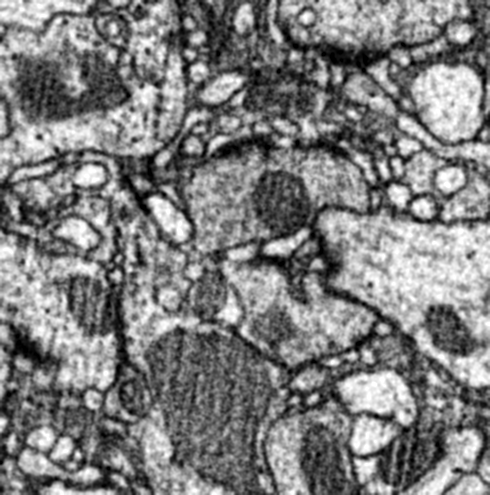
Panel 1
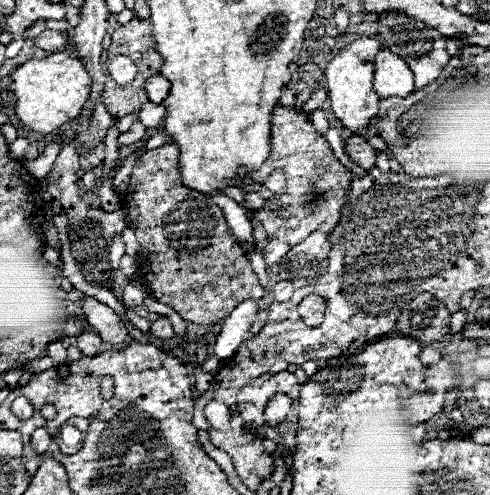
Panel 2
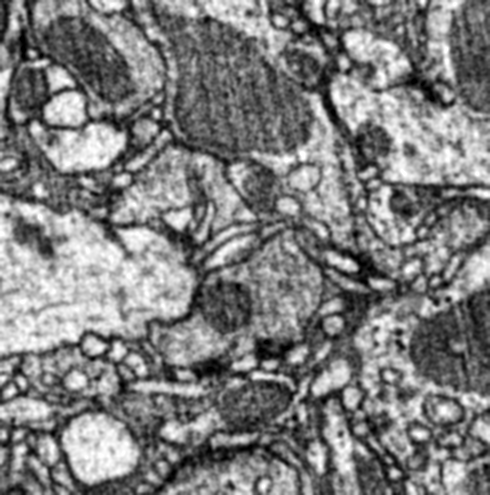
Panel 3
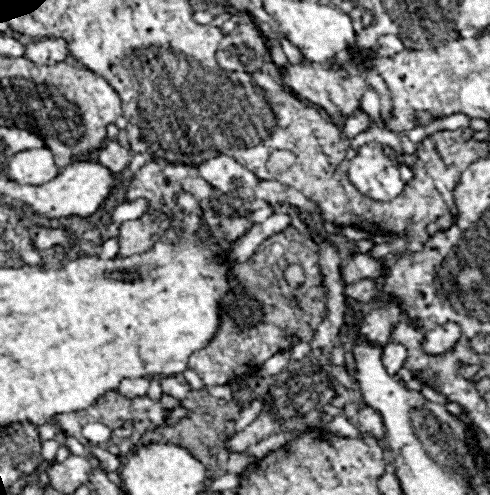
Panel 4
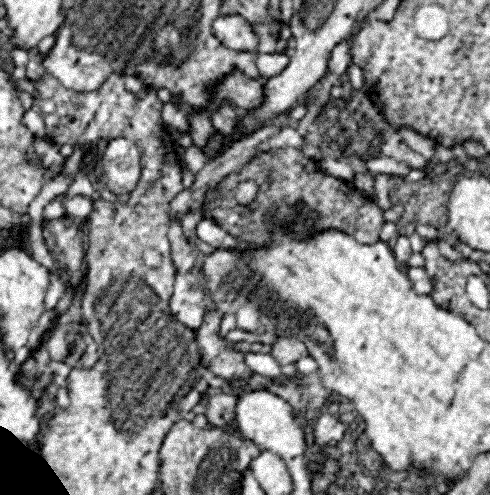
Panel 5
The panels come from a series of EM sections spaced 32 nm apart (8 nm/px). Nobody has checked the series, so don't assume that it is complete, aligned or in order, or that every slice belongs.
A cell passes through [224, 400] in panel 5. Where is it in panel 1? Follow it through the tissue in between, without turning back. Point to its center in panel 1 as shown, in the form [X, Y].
[313, 378]

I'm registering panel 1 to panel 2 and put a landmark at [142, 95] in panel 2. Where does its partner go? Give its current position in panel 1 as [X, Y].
[420, 190]

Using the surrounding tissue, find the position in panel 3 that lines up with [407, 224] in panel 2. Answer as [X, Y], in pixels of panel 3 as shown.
[212, 87]

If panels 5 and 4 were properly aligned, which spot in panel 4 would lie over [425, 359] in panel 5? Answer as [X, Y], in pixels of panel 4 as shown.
[62, 354]

